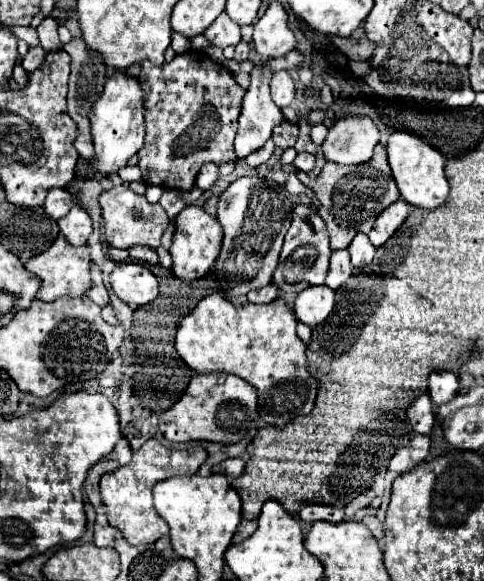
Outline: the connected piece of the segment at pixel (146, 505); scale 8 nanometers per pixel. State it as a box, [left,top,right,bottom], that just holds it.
[101,438,207,544]

